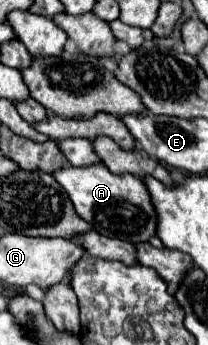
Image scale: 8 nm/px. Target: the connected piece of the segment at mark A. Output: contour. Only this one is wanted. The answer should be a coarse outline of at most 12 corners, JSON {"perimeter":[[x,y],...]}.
{"perimeter":[[104,164],[52,176],[98,234],[132,244],[154,236],[140,178]]}

